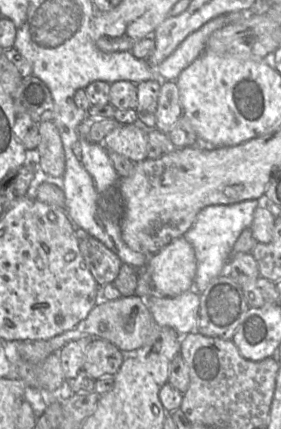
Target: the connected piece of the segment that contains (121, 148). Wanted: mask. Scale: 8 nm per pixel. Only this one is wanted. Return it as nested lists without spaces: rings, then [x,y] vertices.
[[[140,124],[119,125],[104,138],[103,145],[107,151],[138,163],[148,156],[148,130]]]

